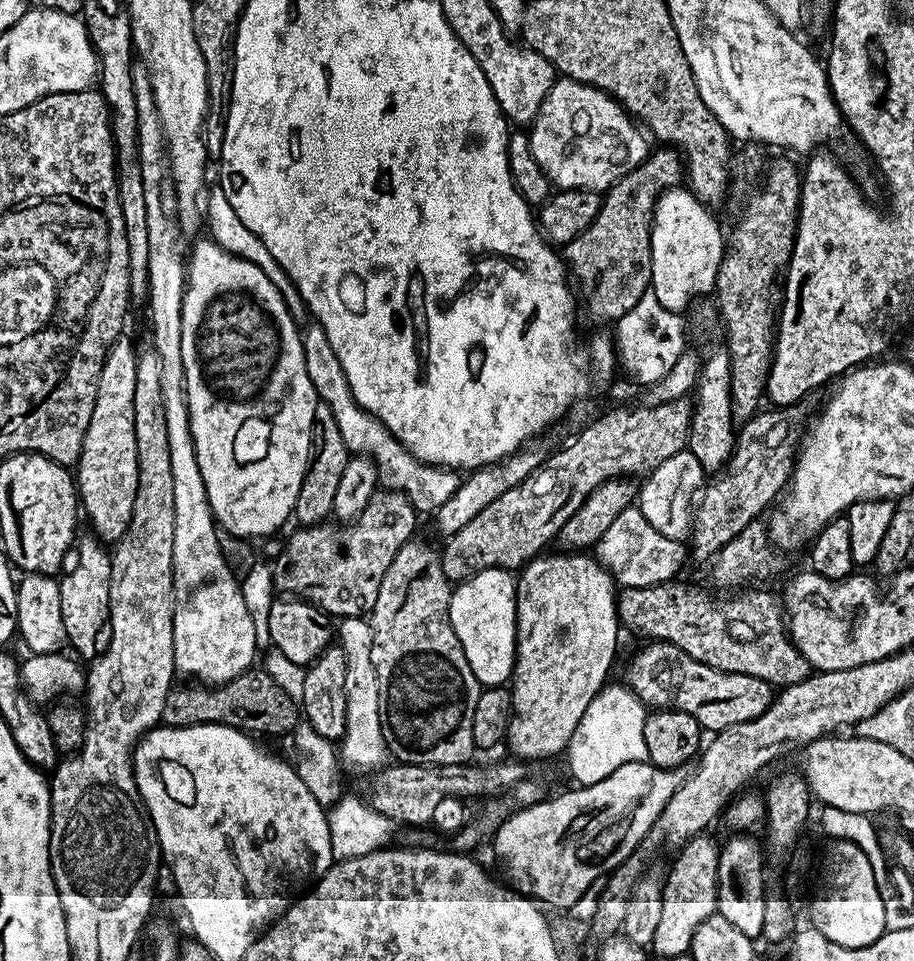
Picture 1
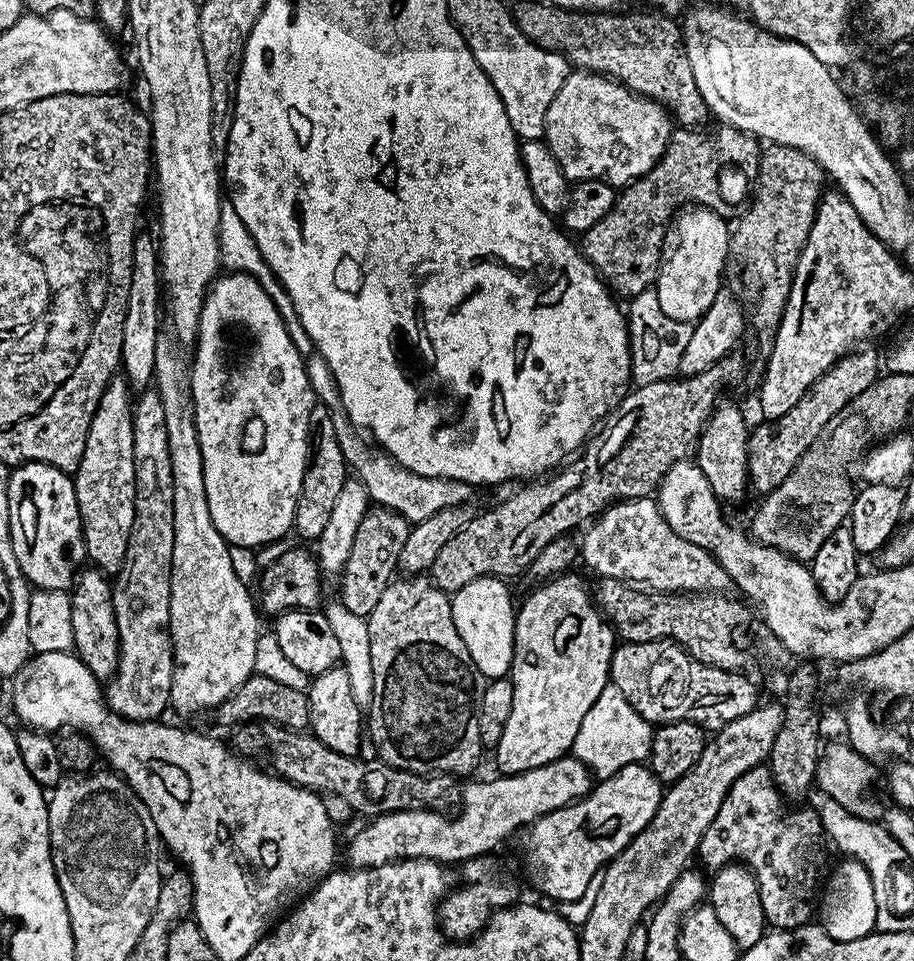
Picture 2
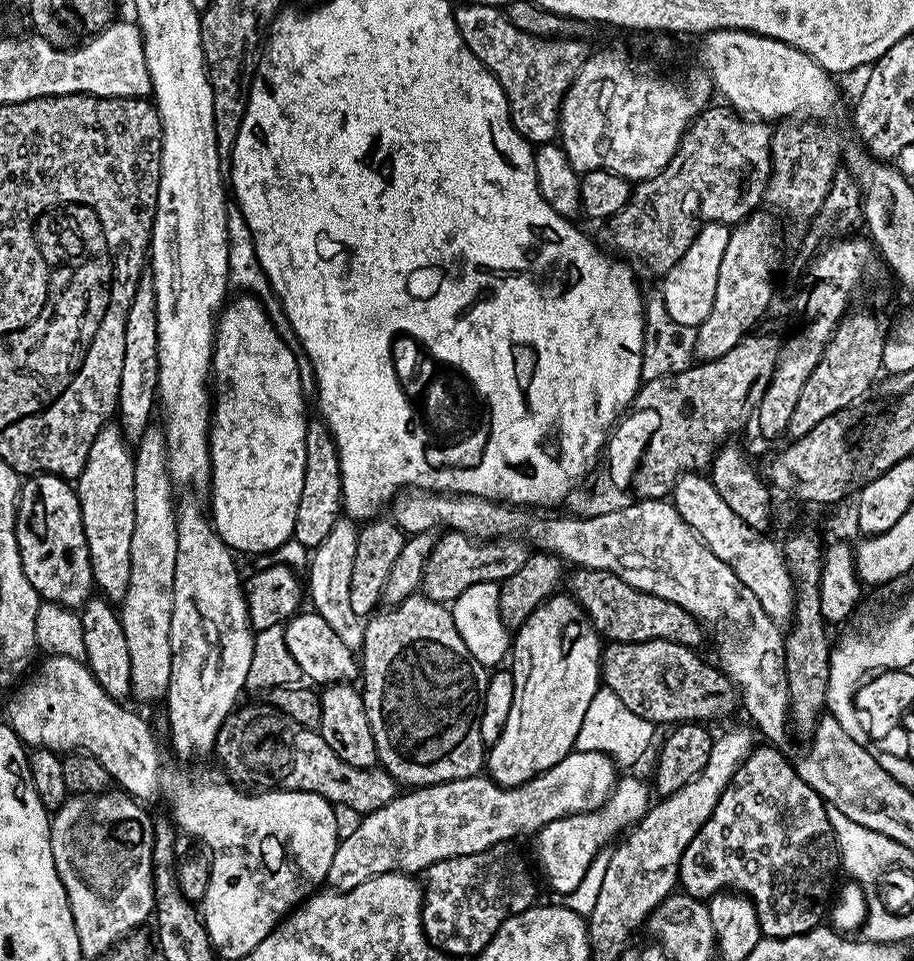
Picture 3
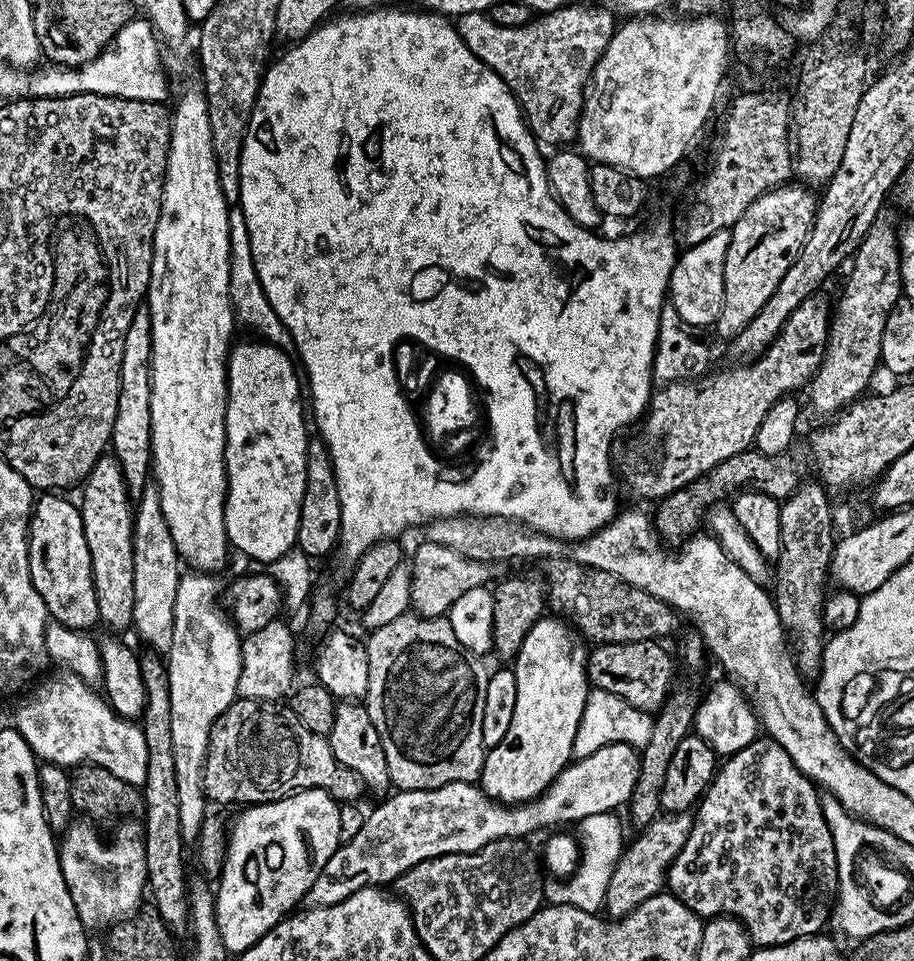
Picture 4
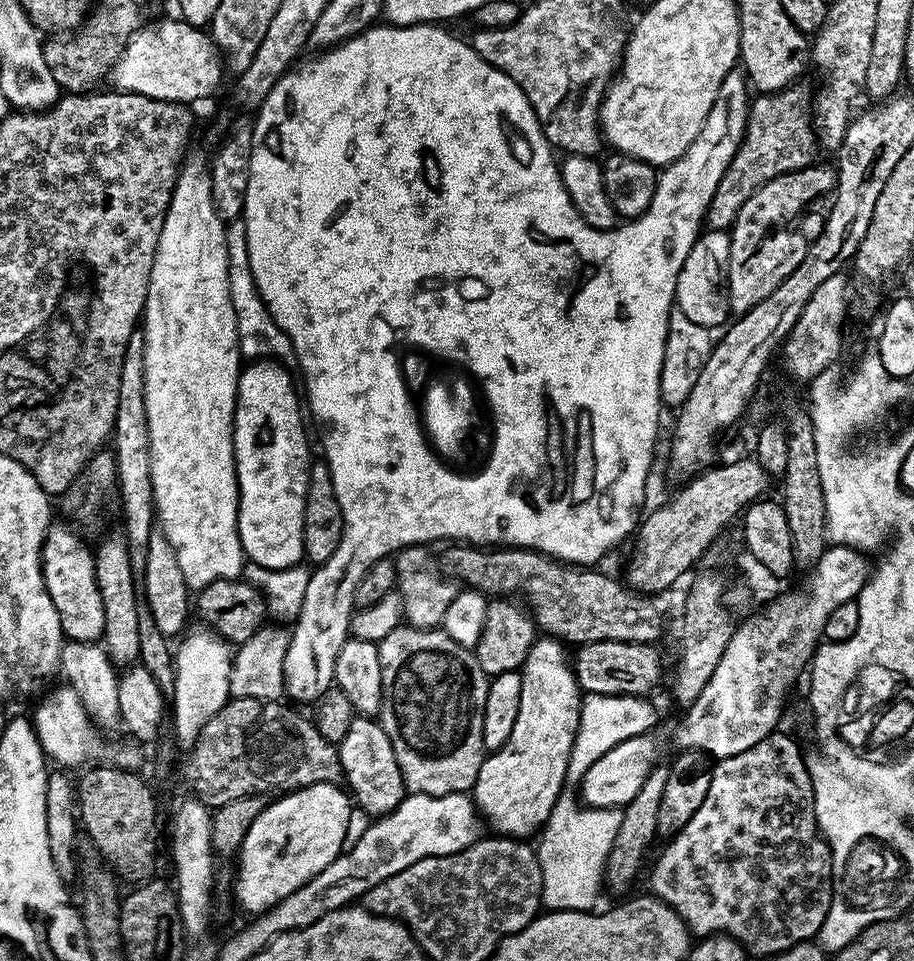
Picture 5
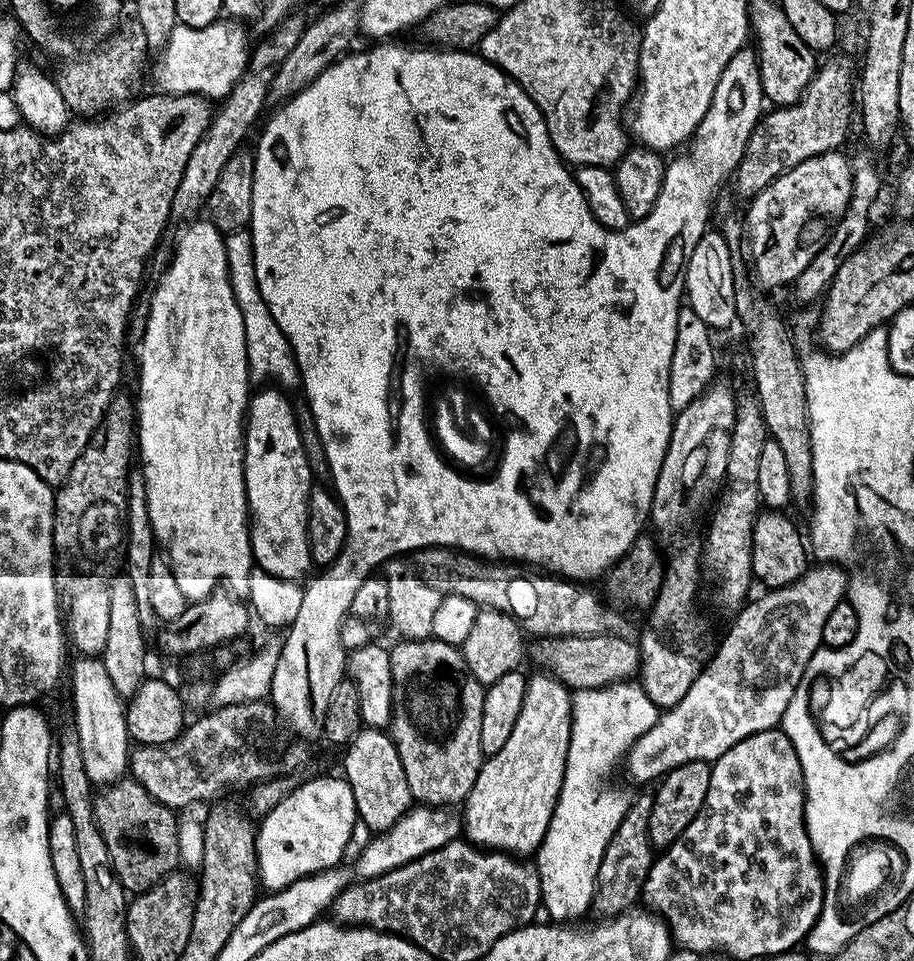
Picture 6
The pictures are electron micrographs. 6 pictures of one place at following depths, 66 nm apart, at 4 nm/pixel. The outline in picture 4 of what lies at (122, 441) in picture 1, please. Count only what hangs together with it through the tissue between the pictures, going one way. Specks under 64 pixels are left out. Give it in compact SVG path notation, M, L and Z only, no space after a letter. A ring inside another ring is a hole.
M105 454L96 461L90 474L82 482L84 493L78 499L82 526L86 534L86 546L90 546L90 566L94 578L94 598L98 598L100 624L108 627L112 634L124 634L132 628L134 618L134 542L132 541L132 521L134 504L128 493L127 483L118 461L112 454Z

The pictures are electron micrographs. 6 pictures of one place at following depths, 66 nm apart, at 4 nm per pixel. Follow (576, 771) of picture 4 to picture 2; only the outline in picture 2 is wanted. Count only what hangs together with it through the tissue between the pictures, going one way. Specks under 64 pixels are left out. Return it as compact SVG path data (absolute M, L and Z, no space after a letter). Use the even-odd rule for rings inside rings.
M571 754L559 756L546 766L538 766L534 770L497 775L497 780L476 780L464 788L464 801L460 804L457 816L443 816L440 812L432 812L431 807L411 808L401 812L391 812L367 821L368 824L352 840L348 848L349 865L352 868L373 868L383 864L395 864L397 860L434 860L445 866L451 866L455 860L465 862L491 853L515 828L527 829L538 818L550 814L554 810L564 808L587 796L594 787L594 776L587 764L583 764L577 756Z

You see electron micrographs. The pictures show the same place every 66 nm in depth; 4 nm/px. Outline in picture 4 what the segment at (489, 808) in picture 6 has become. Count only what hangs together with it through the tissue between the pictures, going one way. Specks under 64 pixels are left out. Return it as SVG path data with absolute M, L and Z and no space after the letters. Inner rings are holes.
M545 615L526 634L514 658L518 702L506 738L484 754L479 787L492 800L515 806L538 798L573 759L574 734L588 701L588 653L575 628L555 615Z

